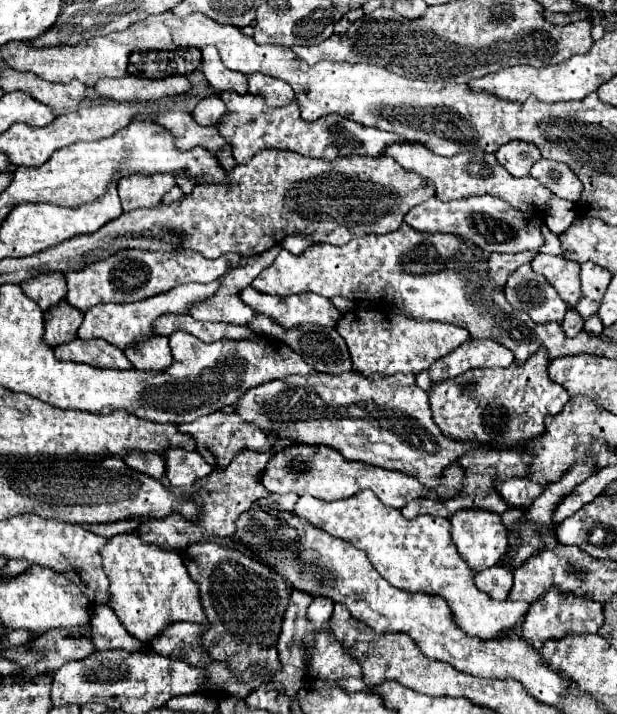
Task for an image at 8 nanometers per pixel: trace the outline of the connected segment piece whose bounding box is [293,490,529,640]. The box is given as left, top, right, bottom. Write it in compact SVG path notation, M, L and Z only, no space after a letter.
M363 490L347 500L323 502L303 494L293 514L305 518L315 528L325 530L331 536L351 542L355 548L365 550L375 570L395 588L405 592L423 592L447 600L453 614L453 622L467 634L479 638L497 638L507 634L515 624L523 622L529 602L497 602L473 584L473 570L457 554L451 542L451 522L439 516L419 516L405 520L403 514L391 506L385 506L371 490Z

